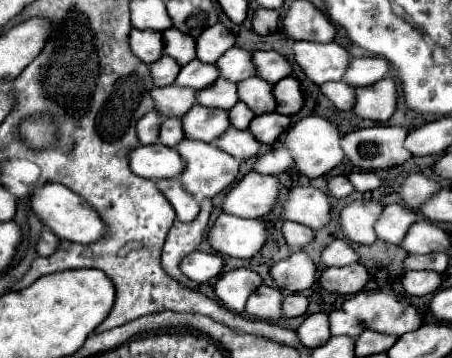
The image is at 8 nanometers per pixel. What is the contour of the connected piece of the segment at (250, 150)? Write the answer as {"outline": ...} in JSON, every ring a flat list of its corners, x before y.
{"outline":[[228,127,228,131,224,131,224,135,220,135,220,139,214,141,214,145,238,161,256,157,260,153,260,147,262,147,248,129,240,131,234,127]]}

